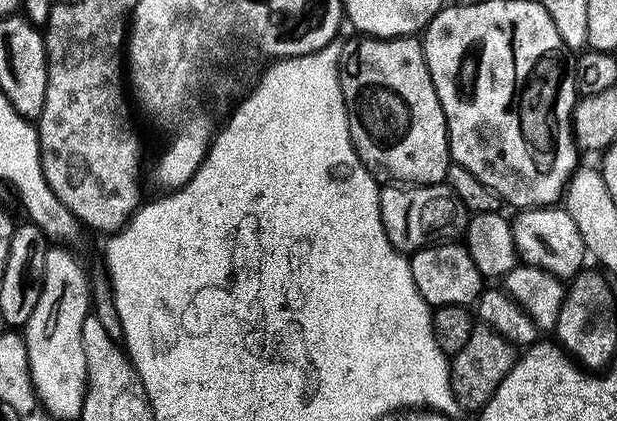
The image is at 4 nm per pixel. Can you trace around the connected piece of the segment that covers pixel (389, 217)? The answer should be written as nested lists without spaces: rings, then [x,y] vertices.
[[[390,183],[382,189],[382,222],[388,239],[403,255],[443,243],[454,243],[470,228],[472,214],[449,184],[408,185]]]

